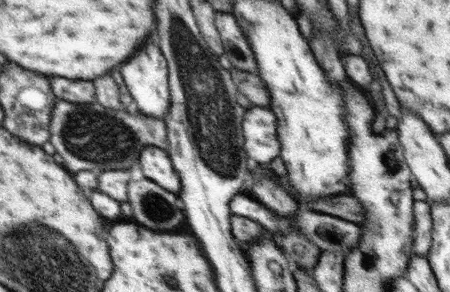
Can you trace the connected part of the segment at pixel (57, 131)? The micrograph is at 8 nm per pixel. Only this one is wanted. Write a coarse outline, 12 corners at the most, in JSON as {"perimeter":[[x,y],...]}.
{"perimeter":[[57,99],[50,143],[72,171],[128,169],[166,123]]}

